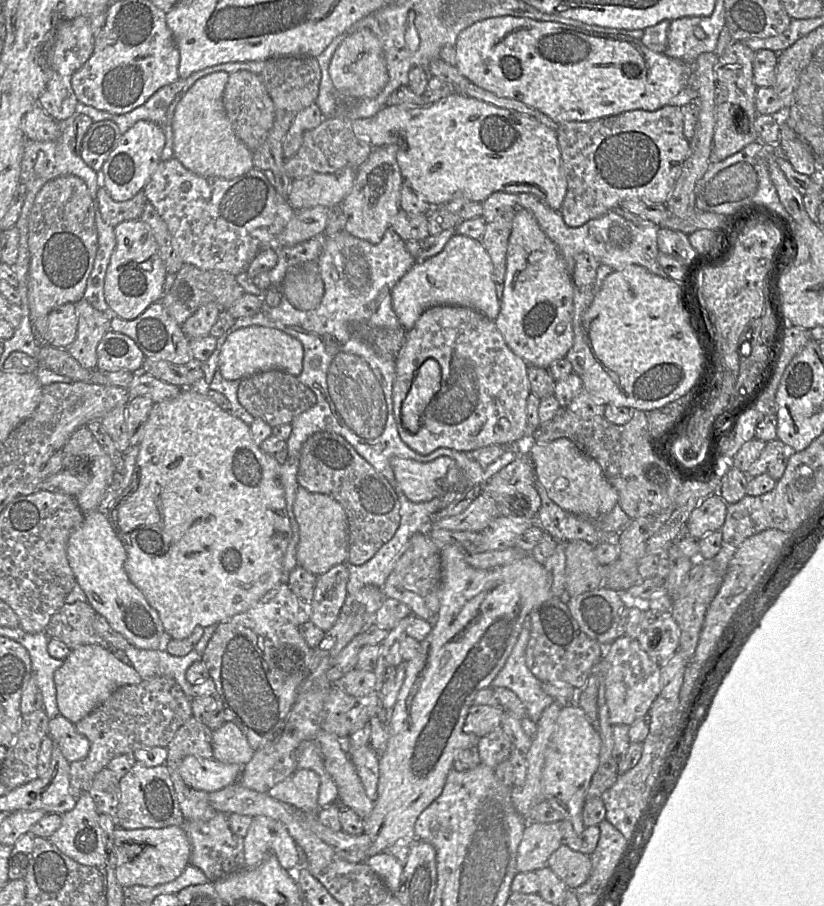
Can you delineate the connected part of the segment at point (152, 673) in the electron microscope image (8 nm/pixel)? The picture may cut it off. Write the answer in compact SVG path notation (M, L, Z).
M131 644L125 650L125 654L130 660L130 665L143 680L157 676L171 677L181 686L188 698L194 698L192 684L187 681L185 675L189 666L202 658L195 650L186 656L177 657L166 650L139 649Z

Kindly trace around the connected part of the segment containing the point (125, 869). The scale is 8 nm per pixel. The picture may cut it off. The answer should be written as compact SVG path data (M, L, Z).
M182 826L139 829L116 827L113 836L120 861L116 867L116 878L123 888L135 885L154 887L171 882L190 864L191 844Z

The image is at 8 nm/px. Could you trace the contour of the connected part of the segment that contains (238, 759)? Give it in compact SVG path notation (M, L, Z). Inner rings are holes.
M225 722L212 735L213 759L223 763L245 765L254 750L246 736L234 722Z

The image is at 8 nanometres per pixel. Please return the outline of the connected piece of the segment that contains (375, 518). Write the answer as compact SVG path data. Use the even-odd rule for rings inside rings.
M317 432L307 439L301 451L297 481L309 492L328 495L344 508L349 526L348 562L353 565L369 561L400 526L400 501L395 488L336 433Z

